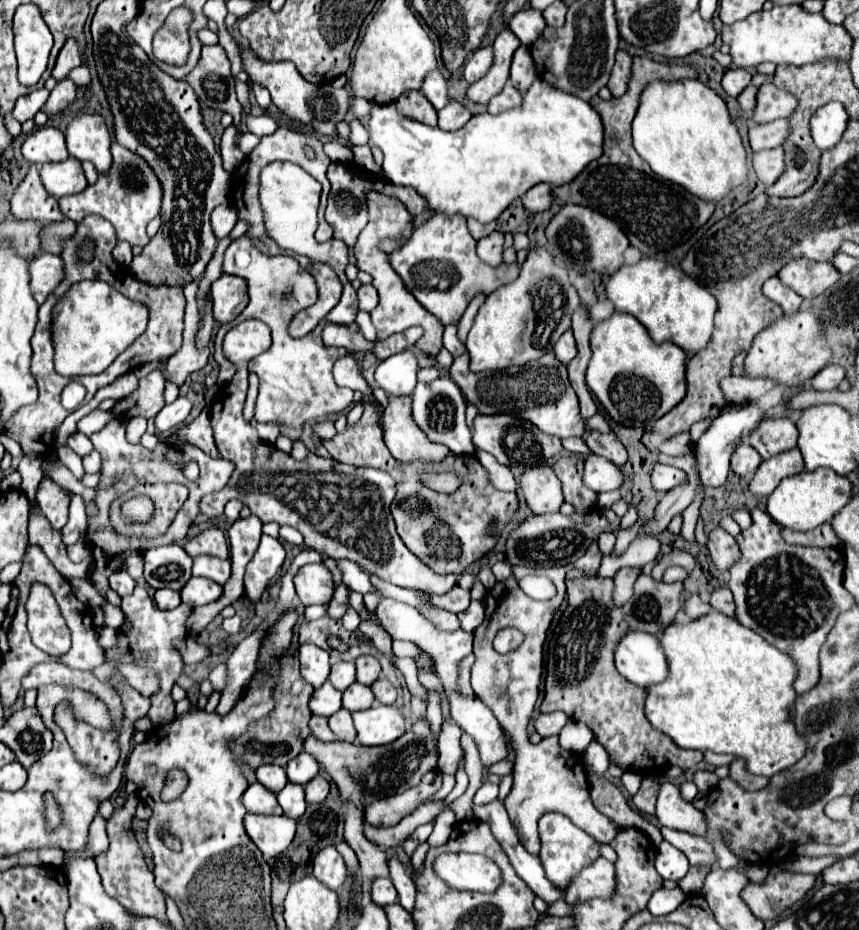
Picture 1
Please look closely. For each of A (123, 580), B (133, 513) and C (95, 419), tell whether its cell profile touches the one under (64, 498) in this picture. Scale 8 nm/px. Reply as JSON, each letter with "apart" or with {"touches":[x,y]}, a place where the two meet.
{"A":"apart","B":"apart","C":"apart"}

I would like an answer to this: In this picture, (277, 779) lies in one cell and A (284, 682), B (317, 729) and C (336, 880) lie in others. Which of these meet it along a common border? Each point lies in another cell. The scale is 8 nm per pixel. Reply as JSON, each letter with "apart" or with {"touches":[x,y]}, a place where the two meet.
{"A":{"touches":[271,763]},"B":"apart","C":"apart"}

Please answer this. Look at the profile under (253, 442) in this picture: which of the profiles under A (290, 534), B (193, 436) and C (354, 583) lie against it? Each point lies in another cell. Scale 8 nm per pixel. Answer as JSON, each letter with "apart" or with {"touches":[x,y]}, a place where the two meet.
{"A":{"touches":[298,531]},"B":{"touches":[213,433]},"C":{"touches":[356,563]}}

